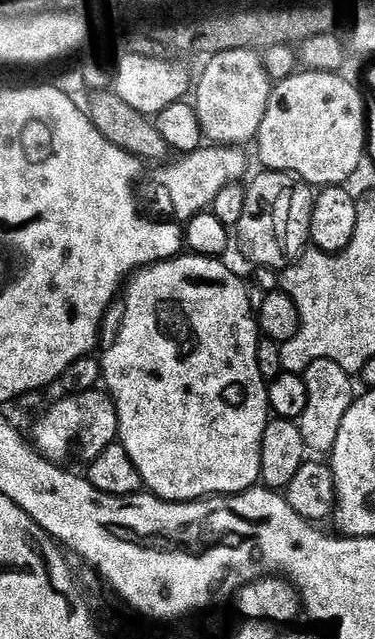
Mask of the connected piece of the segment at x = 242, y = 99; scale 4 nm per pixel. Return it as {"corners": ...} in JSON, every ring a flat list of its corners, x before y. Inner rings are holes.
{"corners":[[228,50,212,55,209,62,201,70,201,79,196,79,197,115,201,137,206,143,215,146,248,147,256,139,259,124,267,120,269,112,269,97,273,94,274,83,270,82,262,55,255,50]]}

